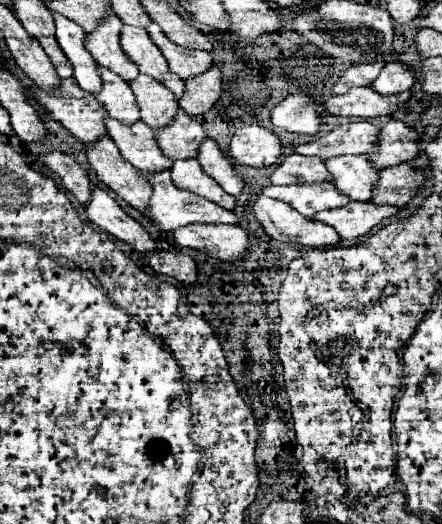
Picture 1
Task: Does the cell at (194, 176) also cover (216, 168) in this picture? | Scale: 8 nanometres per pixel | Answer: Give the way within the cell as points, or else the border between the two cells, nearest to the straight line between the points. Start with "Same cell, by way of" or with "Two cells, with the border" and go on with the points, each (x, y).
Two cells, with the border (196, 158), (203, 172), (211, 176), (227, 194), (236, 196), (238, 199)

